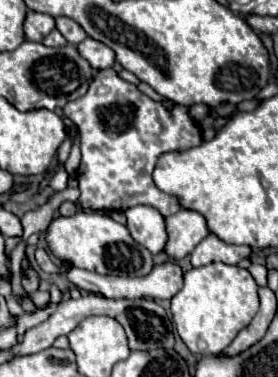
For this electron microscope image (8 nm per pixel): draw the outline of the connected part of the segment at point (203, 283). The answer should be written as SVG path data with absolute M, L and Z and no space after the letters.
M212 262L184 274L184 286L172 296L170 310L184 344L198 356L216 356L258 312L258 284L246 268Z

